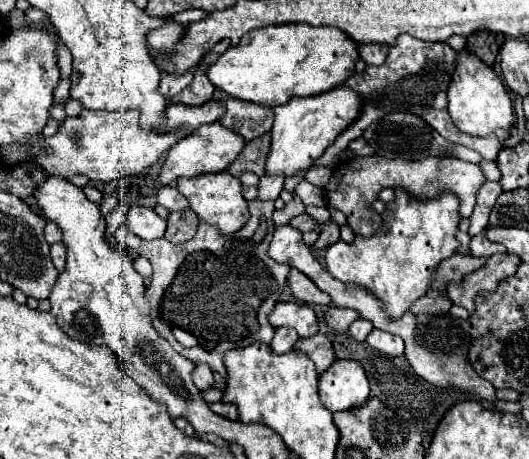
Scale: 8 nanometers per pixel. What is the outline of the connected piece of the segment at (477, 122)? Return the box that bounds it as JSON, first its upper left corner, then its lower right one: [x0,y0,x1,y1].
[447,51,513,137]

